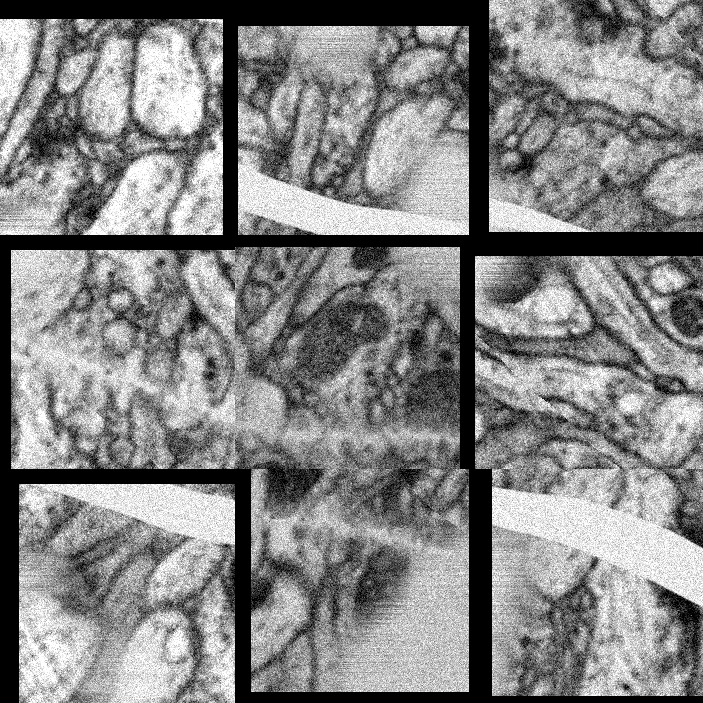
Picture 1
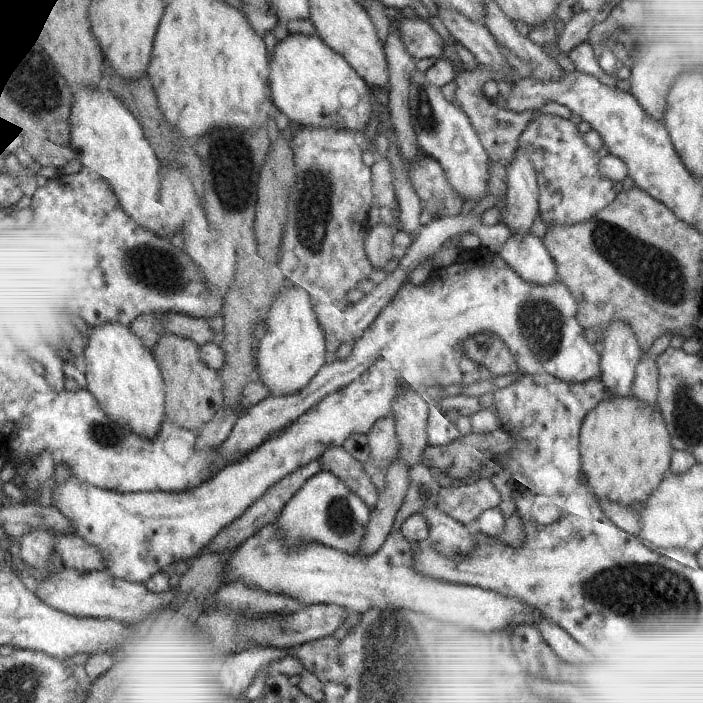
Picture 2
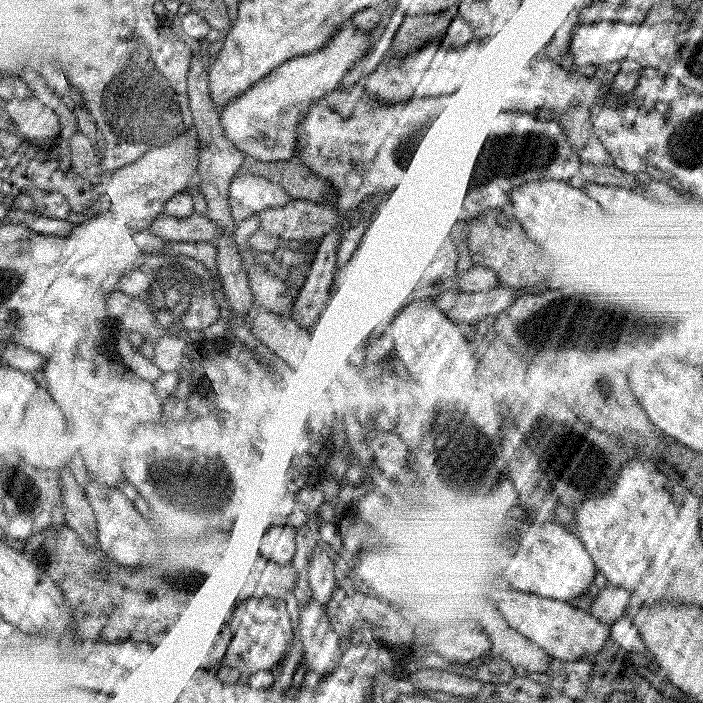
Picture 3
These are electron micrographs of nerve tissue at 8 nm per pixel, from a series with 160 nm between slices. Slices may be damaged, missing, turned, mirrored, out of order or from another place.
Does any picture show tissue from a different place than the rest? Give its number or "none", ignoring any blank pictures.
none

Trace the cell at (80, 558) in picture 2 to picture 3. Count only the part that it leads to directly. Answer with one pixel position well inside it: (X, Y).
(417, 30)

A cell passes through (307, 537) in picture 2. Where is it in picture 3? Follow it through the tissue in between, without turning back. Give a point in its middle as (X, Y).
(248, 196)

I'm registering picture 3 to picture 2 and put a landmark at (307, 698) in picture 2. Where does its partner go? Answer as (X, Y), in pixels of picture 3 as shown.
(191, 13)

